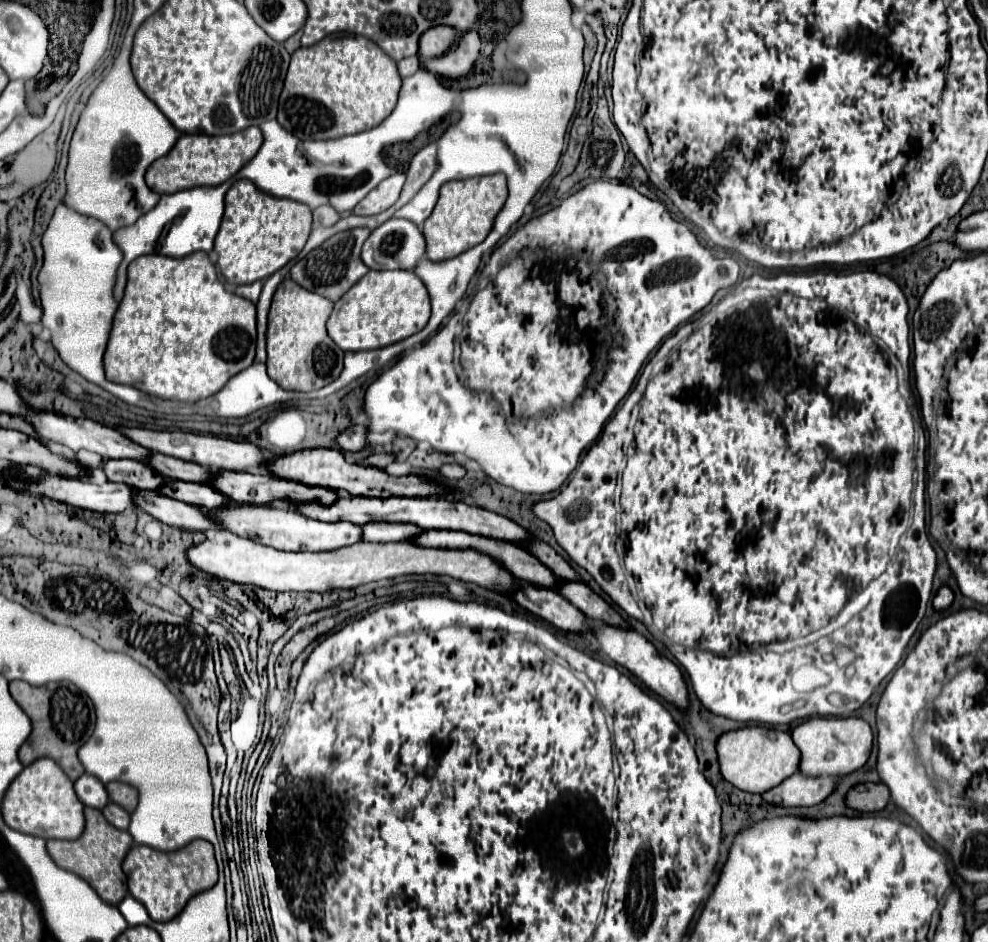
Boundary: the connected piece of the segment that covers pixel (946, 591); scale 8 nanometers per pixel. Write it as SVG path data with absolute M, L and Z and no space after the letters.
M943 585L943 587L937 591L935 599L933 599L933 607L935 607L937 611L941 611L941 609L949 607L951 601L953 601L953 591L951 591L947 585Z

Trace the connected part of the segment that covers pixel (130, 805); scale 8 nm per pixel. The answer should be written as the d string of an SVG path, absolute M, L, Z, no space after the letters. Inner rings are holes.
M107 783L105 785L109 799L117 805L121 805L127 813L131 813L137 807L137 789L127 783Z

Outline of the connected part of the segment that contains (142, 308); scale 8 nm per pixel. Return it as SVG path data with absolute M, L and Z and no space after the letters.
M207 253L185 257L145 255L131 261L127 269L125 295L115 311L103 365L109 381L137 387L139 391L169 401L199 401L217 393L235 373L247 369L255 359L255 305L229 293L217 277Z

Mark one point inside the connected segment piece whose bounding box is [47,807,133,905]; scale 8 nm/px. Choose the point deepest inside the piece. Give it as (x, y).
(97, 855)

